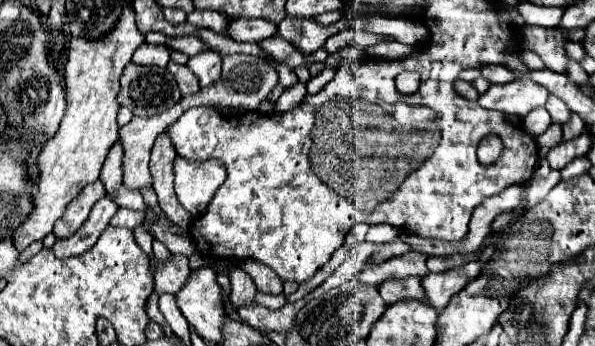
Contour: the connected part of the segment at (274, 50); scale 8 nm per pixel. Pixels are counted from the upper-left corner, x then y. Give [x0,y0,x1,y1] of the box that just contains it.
[260,35,328,67]

